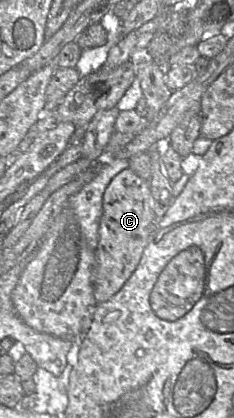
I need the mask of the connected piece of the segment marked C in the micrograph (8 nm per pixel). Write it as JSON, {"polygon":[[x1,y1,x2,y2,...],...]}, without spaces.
{"polygon":[[126,168,110,181,103,195,103,214,96,250,94,297,97,303,112,298,136,270,155,229,155,203,147,181]]}

